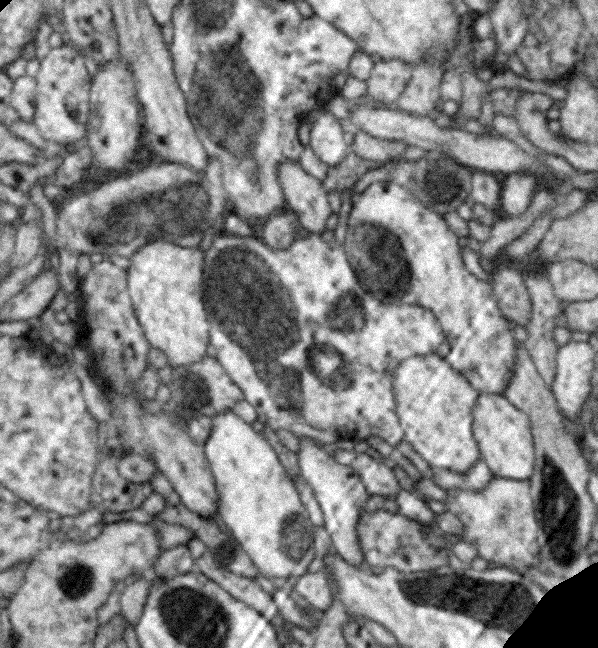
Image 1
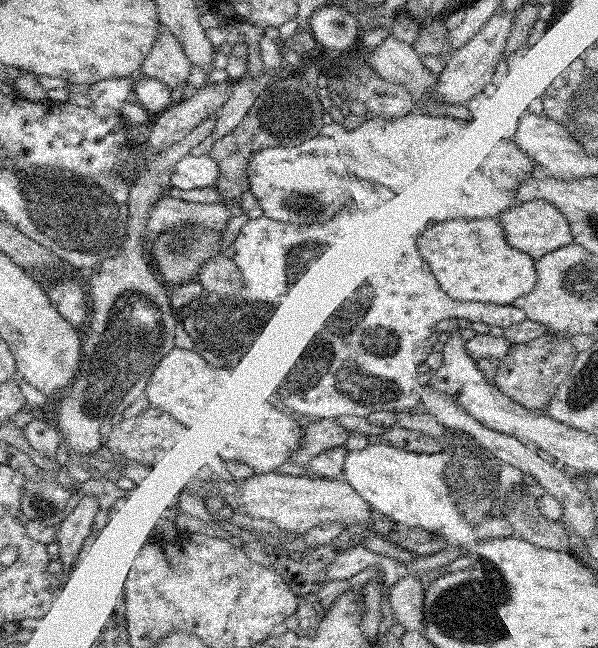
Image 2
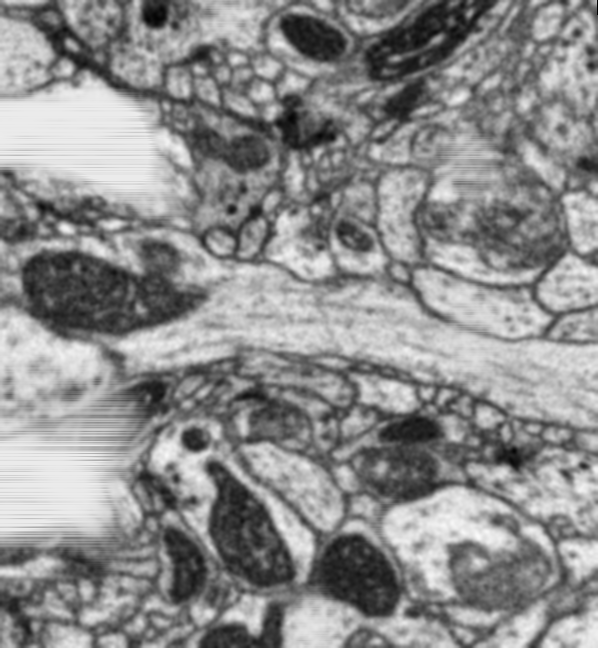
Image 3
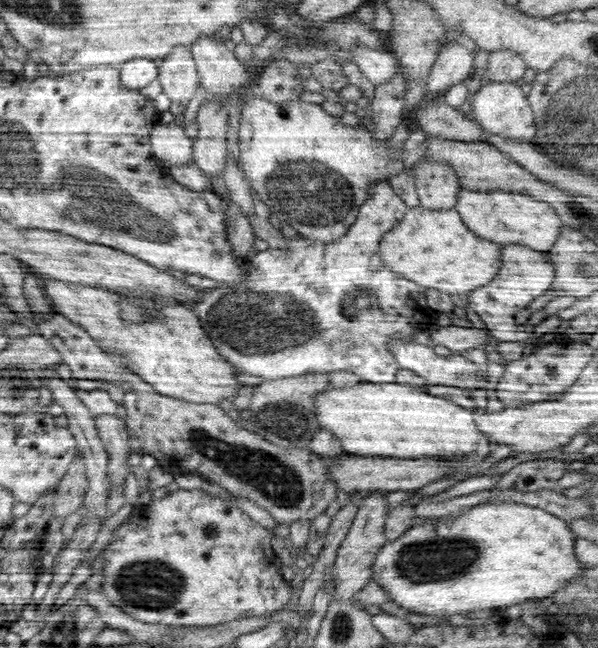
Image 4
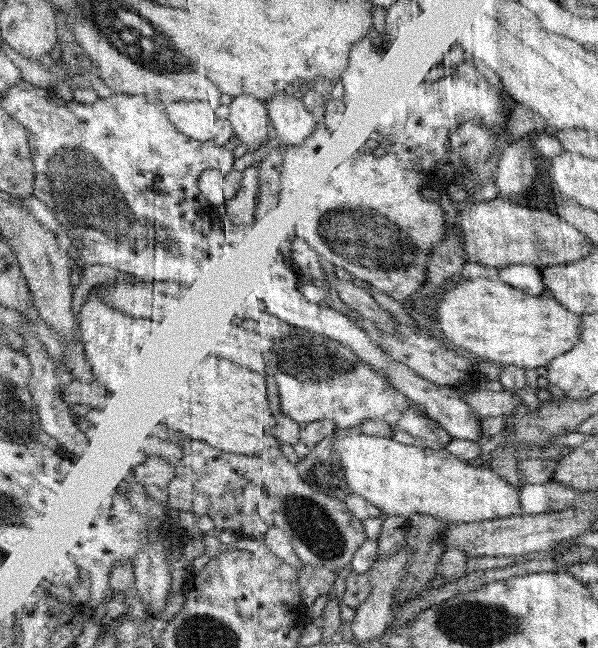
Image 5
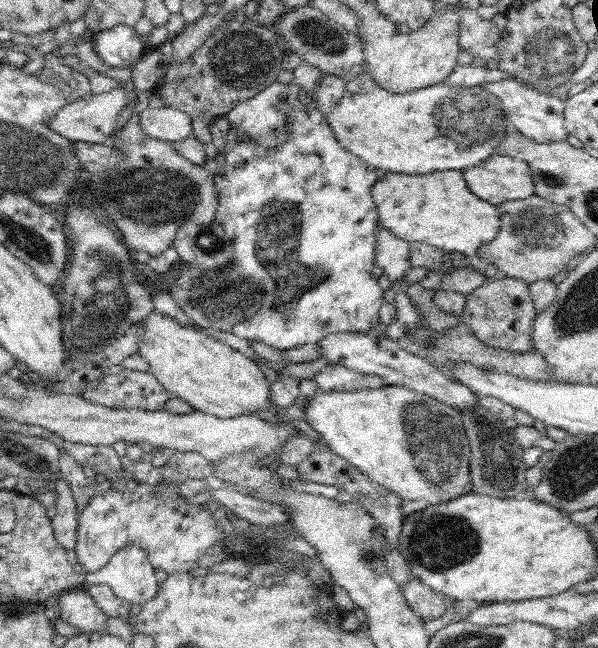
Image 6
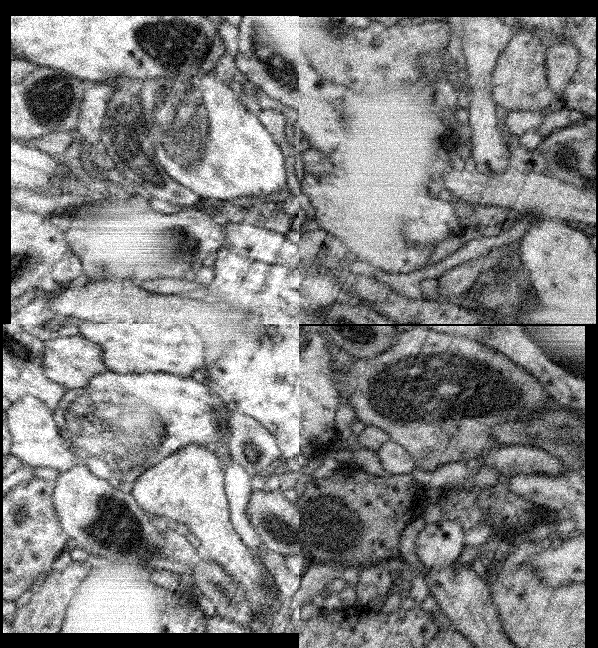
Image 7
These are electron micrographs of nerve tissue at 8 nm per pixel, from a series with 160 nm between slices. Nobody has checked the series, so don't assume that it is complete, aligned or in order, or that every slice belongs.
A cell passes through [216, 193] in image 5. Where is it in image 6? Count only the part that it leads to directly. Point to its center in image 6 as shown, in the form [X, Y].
[172, 124]

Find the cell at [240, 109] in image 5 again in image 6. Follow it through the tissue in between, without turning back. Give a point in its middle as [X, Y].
[115, 1]

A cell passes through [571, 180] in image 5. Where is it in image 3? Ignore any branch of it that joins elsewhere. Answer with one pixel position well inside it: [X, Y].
[591, 226]

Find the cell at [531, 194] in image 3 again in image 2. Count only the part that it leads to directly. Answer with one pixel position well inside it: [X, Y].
[421, 156]

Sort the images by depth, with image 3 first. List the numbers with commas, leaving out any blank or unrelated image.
3, 7, 6, 2, 1, 4, 5

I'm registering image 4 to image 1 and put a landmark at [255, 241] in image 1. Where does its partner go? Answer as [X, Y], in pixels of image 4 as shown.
[227, 283]

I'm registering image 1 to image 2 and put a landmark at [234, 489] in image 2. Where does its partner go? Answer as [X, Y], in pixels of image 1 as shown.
[127, 371]

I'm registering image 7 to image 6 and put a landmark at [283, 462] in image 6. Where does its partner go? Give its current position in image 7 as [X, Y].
[316, 136]

